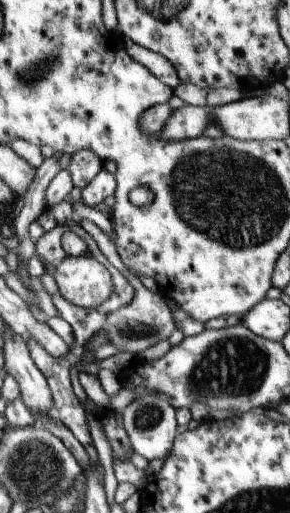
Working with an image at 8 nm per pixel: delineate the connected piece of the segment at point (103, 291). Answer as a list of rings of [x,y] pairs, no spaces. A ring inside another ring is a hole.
[[[66,256],[52,274],[63,298],[84,308],[96,308],[112,294],[114,283],[106,266],[94,257]]]

